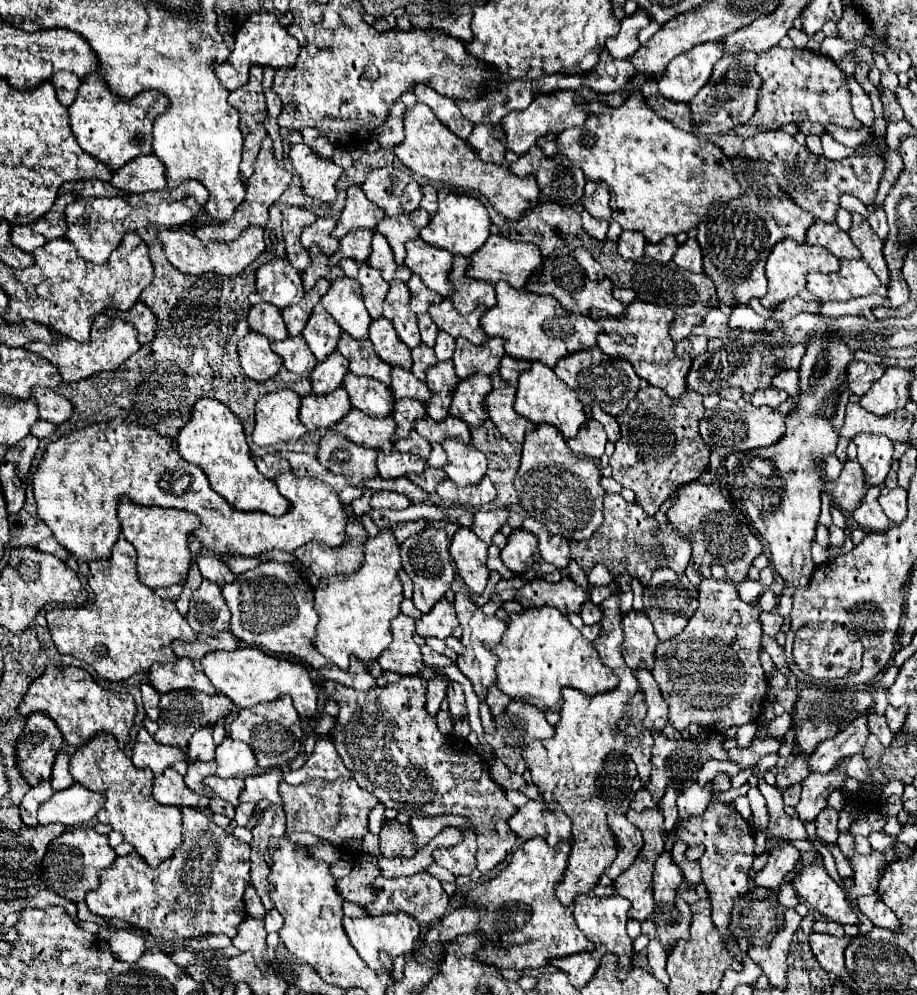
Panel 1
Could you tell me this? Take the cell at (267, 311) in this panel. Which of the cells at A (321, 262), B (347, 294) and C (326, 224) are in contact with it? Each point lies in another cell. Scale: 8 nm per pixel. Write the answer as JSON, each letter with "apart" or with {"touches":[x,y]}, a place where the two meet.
{"A":"apart","B":"apart","C":"apart"}

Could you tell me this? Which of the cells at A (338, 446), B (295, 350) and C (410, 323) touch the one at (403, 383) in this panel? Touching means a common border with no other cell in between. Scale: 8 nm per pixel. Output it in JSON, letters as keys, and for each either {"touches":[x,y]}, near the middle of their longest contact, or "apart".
{"A":"apart","B":"apart","C":"apart"}

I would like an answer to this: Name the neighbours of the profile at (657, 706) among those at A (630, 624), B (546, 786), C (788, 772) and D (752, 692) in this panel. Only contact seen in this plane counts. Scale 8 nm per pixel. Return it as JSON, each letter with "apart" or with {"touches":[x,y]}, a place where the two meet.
{"A":{"touches":[644,666]},"B":{"touches":[637,680]},"C":"apart","D":{"touches":[662,694]}}

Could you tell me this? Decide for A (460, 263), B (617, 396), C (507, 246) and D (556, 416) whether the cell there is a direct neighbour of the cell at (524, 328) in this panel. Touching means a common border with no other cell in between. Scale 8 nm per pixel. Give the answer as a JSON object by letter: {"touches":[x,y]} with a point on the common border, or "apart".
{"A":{"touches":[495,298]},"B":{"touches":[571,354]},"C":{"touches":[510,284]},"D":{"touches":[543,363]}}

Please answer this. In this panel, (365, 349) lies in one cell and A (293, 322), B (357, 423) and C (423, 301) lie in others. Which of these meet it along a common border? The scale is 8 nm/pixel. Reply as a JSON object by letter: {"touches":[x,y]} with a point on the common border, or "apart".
{"A":"apart","B":"apart","C":"apart"}

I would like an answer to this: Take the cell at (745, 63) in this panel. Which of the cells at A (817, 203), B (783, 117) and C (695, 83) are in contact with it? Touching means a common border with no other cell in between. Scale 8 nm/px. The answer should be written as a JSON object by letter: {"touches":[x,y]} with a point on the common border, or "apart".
{"A":{"touches":[718,134]},"B":{"touches":[757,96]},"C":{"touches":[707,80]}}

